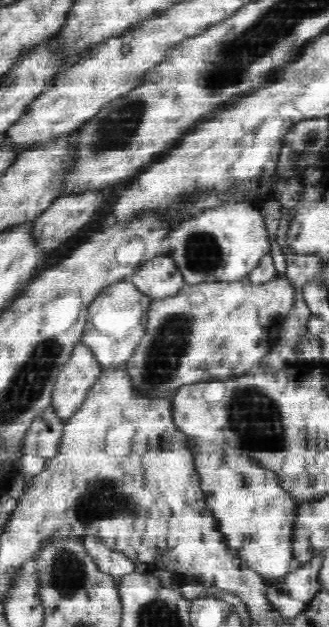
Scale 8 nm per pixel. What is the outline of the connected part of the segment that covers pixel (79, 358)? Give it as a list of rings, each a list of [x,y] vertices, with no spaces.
[[[79,340],[60,374],[52,396],[53,408],[64,420],[81,406],[87,392],[101,375],[102,364],[93,349]]]

